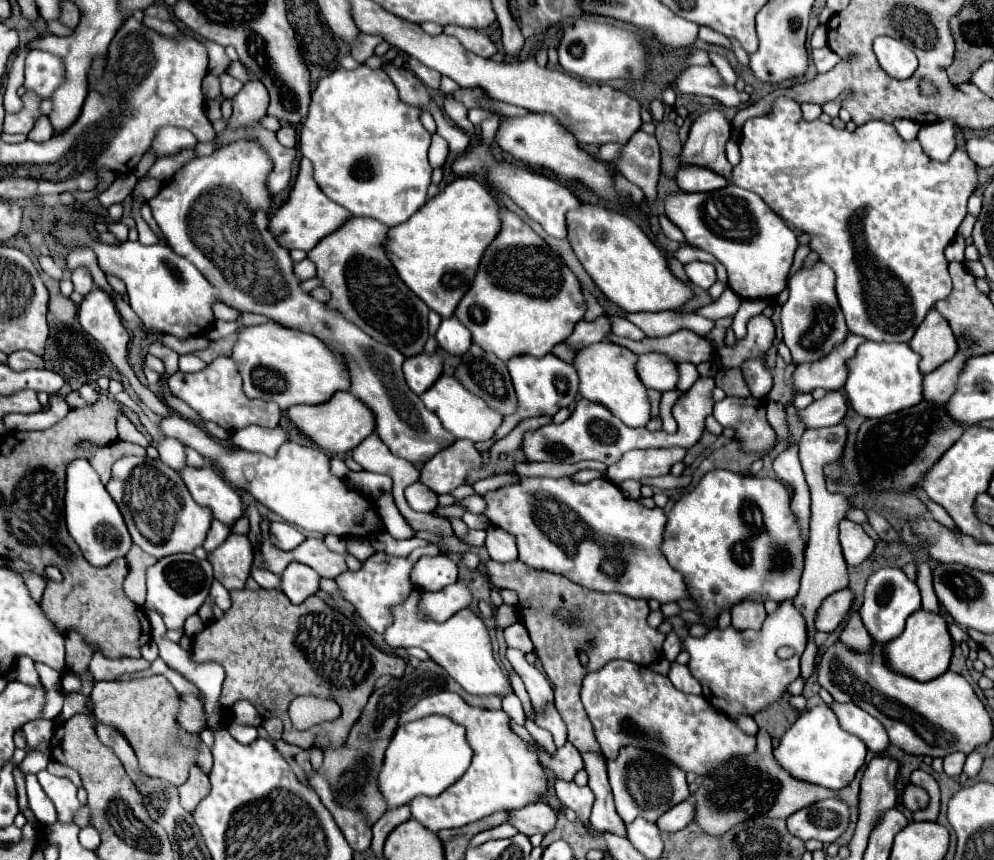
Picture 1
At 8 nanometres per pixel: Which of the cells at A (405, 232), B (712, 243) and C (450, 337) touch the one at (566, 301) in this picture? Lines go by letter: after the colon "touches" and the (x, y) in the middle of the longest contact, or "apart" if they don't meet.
A: touches (481, 260)
B: apart
C: touches (464, 326)

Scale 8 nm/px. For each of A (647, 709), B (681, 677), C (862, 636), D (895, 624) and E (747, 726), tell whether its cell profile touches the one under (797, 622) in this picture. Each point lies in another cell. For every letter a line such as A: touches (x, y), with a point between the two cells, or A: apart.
A: touches (716, 708)
B: touches (695, 678)
C: apart
D: apart
E: touches (741, 715)

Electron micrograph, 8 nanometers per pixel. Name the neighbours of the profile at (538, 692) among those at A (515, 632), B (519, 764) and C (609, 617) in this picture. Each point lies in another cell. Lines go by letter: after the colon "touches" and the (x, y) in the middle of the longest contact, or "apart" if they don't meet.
A: touches (517, 649)
B: apart
C: touches (551, 685)

